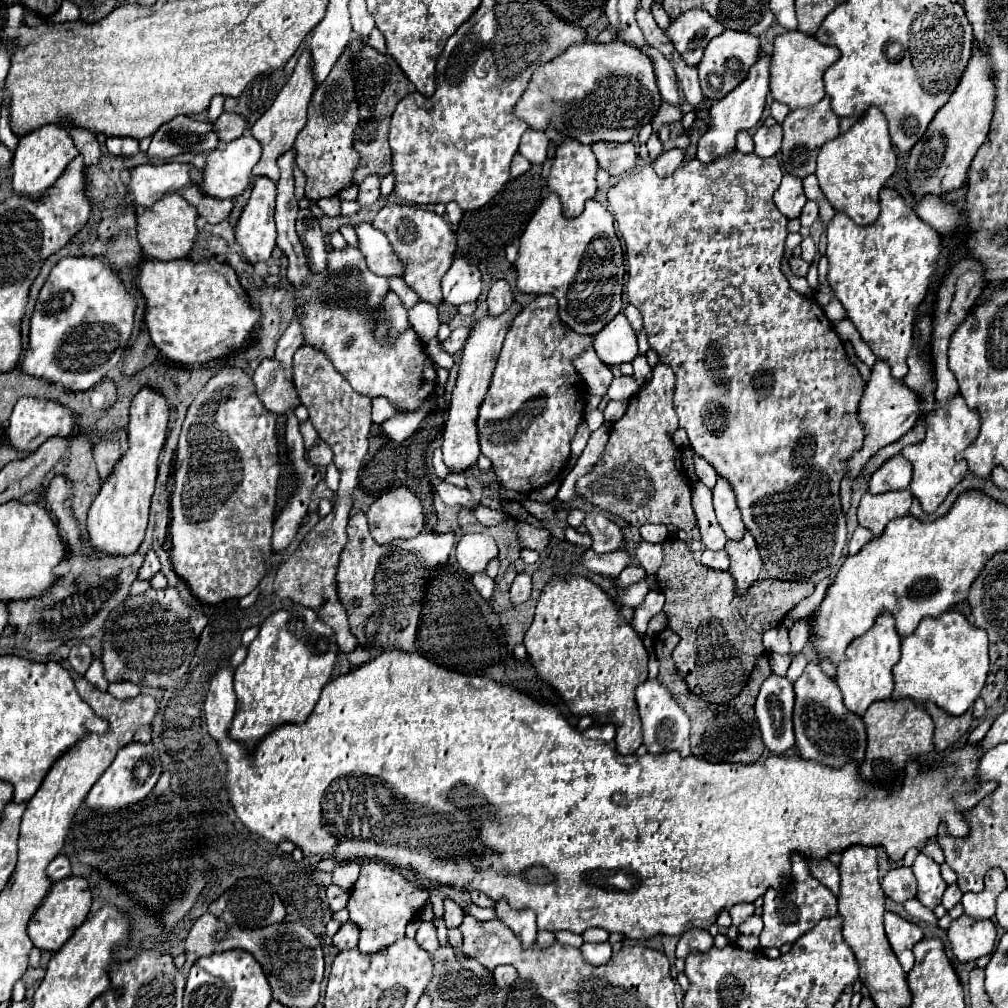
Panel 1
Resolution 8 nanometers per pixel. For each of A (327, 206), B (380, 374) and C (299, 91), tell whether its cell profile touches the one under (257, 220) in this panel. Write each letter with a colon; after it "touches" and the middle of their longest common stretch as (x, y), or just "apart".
A: apart
B: touches (274, 214)
C: touches (266, 176)

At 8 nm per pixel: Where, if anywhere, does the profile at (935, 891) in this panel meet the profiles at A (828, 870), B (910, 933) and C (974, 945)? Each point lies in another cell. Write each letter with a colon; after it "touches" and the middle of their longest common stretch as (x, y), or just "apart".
A: apart
B: apart
C: apart

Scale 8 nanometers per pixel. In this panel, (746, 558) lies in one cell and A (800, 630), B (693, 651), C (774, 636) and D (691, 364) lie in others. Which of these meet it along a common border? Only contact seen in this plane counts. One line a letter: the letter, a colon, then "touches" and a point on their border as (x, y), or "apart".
A: apart
B: touches (735, 585)
C: apart
D: touches (756, 545)

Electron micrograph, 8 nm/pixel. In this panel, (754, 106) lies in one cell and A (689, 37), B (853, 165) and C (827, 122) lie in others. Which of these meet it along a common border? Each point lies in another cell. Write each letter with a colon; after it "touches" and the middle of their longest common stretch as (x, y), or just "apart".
A: apart
B: apart
C: apart

